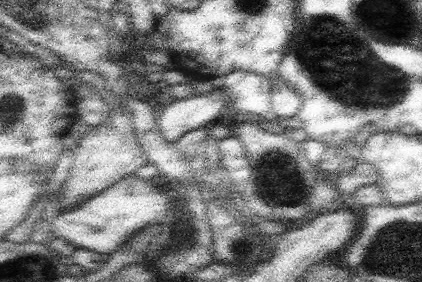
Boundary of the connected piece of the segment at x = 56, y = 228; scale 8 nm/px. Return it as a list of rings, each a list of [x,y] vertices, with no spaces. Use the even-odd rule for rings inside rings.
[[[132,173],[71,211],[54,217],[50,221],[51,230],[56,238],[66,239],[76,248],[111,255],[139,230],[163,221],[171,207],[170,192],[167,188],[159,187]]]

